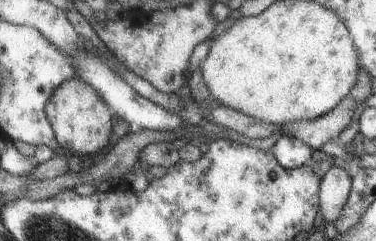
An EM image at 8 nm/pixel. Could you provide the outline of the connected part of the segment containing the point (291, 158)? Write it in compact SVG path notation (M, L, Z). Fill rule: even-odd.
M282 135L270 149L283 169L295 169L310 161L313 149L292 136Z

